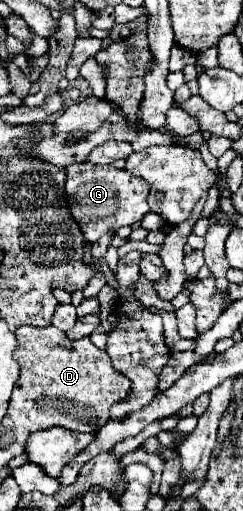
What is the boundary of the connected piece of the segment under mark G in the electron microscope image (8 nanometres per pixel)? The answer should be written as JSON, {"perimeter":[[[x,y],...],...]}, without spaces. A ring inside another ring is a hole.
{"perimeter":[[[82,162],[68,166],[66,176],[66,194],[70,196],[70,210],[80,222],[82,234],[88,242],[96,242],[106,232],[116,232],[122,226],[132,226],[150,212],[148,182],[128,174],[126,170]]]}

